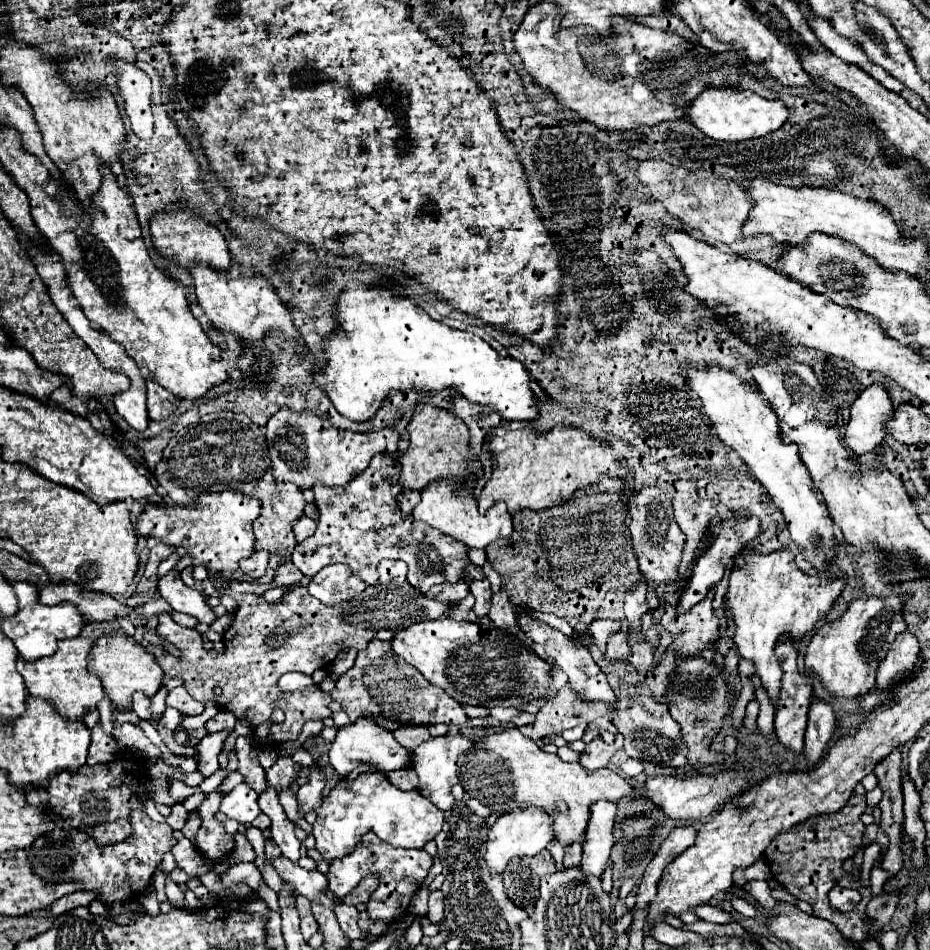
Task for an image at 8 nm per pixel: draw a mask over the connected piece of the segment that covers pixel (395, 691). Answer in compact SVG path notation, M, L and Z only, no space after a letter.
M378 639L370 641L368 647L358 653L354 667L348 669L344 675L340 675L330 695L334 701L342 705L342 709L350 717L350 723L354 723L360 717L368 717L372 721L392 719L402 725L428 727L428 725L446 723L446 725L460 727L468 719L458 701L454 701L444 689L426 681L418 673L418 669L404 663L402 657L398 657L392 651L392 645L388 641L378 641Z

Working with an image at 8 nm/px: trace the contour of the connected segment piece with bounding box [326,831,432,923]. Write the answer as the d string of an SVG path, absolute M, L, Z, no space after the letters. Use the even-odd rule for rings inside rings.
M372 831L362 837L352 853L348 853L342 859L332 859L330 869L328 869L328 881L330 881L330 891L334 897L342 899L352 893L352 889L366 877L366 875L378 875L378 887L370 895L370 901L366 905L366 911L372 921L398 921L408 913L410 899L412 895L420 889L424 883L424 877L428 875L428 869L432 865L432 855L426 853L424 849L396 849L384 841L380 841Z

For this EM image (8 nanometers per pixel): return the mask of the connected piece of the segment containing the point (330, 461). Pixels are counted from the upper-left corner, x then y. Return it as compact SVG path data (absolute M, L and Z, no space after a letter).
M284 407L270 417L266 425L266 443L272 459L274 481L294 483L304 491L314 485L344 487L352 477L368 467L376 453L394 453L398 447L398 433L394 429L382 429L368 435L340 431L310 411L292 413Z

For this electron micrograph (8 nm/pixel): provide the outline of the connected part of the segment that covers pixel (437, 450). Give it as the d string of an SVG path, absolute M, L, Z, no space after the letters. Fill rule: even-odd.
M418 403L416 413L406 429L410 433L410 447L398 459L398 463L402 467L398 483L402 487L422 491L430 483L446 479L446 477L452 477L454 481L464 481L464 477L468 477L469 464L478 459L468 452L470 435L468 435L466 425L460 419L456 419L450 411L436 409L428 403Z

